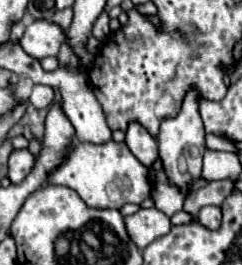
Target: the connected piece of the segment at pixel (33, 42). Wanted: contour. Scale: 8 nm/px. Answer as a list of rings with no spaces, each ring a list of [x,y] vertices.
[[[35,19],[33,23],[27,25],[25,35],[21,39],[21,47],[31,57],[43,59],[43,57],[51,57],[59,53],[63,37],[65,33],[61,25],[47,19]]]

